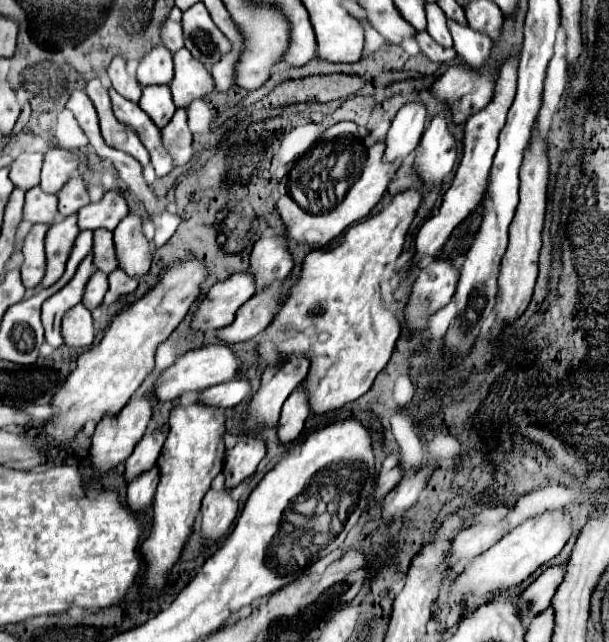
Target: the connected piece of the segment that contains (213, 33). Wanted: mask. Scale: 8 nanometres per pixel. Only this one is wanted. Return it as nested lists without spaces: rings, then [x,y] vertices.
[[[202,2],[194,4],[192,8],[188,8],[184,12],[182,26],[184,26],[186,48],[206,68],[214,66],[232,48],[230,40],[212,22],[212,18]]]

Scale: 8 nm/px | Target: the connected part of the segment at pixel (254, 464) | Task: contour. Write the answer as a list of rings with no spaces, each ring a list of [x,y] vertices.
[[[252,434],[246,440],[238,442],[232,450],[228,450],[228,460],[224,464],[226,488],[236,488],[246,478],[250,478],[256,472],[264,454],[266,454],[264,440]]]

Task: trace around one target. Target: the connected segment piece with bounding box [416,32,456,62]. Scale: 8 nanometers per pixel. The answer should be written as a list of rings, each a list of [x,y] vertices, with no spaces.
[[[418,32],[416,34],[416,40],[418,40],[418,46],[420,46],[420,52],[432,60],[432,62],[450,62],[456,58],[456,52],[452,48],[442,48],[440,44],[436,44],[428,32]]]

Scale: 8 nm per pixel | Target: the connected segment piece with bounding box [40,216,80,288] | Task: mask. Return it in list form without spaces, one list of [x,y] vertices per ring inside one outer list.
[[[76,216],[62,218],[54,222],[46,232],[46,276],[42,278],[42,288],[52,286],[66,268],[66,260],[70,254],[70,248],[74,246],[74,240],[78,236]]]

